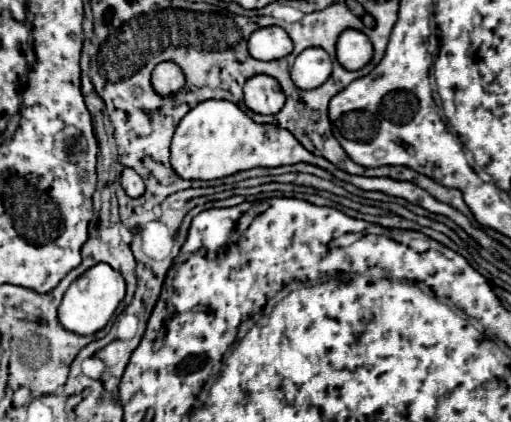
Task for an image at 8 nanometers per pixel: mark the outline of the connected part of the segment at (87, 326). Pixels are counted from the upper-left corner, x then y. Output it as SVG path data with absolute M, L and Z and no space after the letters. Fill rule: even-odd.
M95 264L67 288L61 306L59 306L59 322L65 330L75 334L95 334L101 330L113 312L117 310L121 300L125 298L125 280L119 272L115 272L109 264Z

